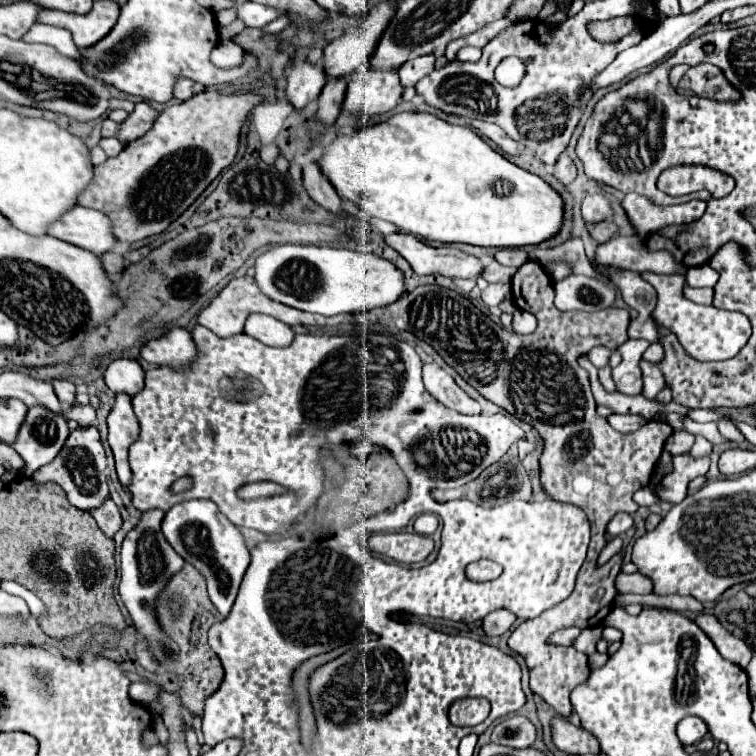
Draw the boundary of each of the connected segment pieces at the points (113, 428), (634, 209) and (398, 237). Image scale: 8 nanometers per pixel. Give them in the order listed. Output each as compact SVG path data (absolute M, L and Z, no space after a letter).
M117 394L117 402L111 414L107 416L107 424L109 424L107 440L115 456L117 474L121 484L127 488L131 484L131 468L127 462L127 450L133 444L133 440L137 440L137 432L139 432L139 424L131 408L131 396Z
M627 194L621 202L631 226L635 228L639 238L647 238L661 226L669 224L689 224L703 216L707 202L703 200L691 200L681 206L655 206L645 200L645 196Z
M387 234L385 244L397 250L413 268L415 274L439 272L447 278L477 278L483 270L479 258L469 256L451 246L429 246L413 234Z

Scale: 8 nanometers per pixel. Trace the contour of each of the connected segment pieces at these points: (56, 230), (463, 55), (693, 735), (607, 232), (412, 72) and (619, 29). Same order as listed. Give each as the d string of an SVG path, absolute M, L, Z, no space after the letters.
M75 206L49 226L49 236L85 248L97 256L113 250L117 238L113 236L111 220L97 210Z
M465 47L459 50L457 53L456 60L459 61L470 61L475 62L478 61L481 57L482 51L479 48L476 47Z
M687 716L677 724L677 736L681 744L695 744L707 734L707 724L697 716Z
M605 220L605 222L601 222L601 224L591 224L591 226L587 224L585 228L587 228L587 232L591 234L591 238L593 238L595 242L605 242L605 240L609 240L609 238L617 232L615 224L609 222L609 220Z
M427 54L427 56L419 56L415 60L409 60L405 62L397 72L399 72L399 78L401 78L401 84L403 86L415 86L421 78L425 78L427 74L433 72L435 68L435 56Z
M619 16L613 20L601 20L589 24L589 34L599 42L617 42L625 34L631 34L637 30L637 22L631 16Z

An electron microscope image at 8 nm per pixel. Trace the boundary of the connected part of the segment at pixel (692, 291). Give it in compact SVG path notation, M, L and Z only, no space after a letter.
M685 286L685 296L697 304L713 304L713 292L711 290L703 290L703 288L691 288Z

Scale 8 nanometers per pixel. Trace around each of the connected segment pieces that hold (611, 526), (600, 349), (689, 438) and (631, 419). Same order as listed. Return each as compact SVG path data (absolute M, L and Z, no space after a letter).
M621 512L621 514L615 514L613 520L607 524L607 532L609 532L611 536L621 536L621 534L625 534L631 526L633 526L633 518L631 518L629 514Z
M595 346L595 348L589 350L587 358L591 360L591 364L593 364L595 368L607 366L607 364L609 364L609 348L605 348L605 346Z
M681 430L681 432L673 432L673 436L669 438L669 444L665 444L665 448L673 456L679 456L679 454L683 454L683 452L687 452L691 448L691 442L693 442L693 434Z
M609 414L609 416L607 416L607 422L609 422L615 430L619 430L619 432L623 432L623 434L631 434L631 432L635 432L637 428L641 428L641 426L647 424L647 420L645 420L643 416L633 416L633 414Z

